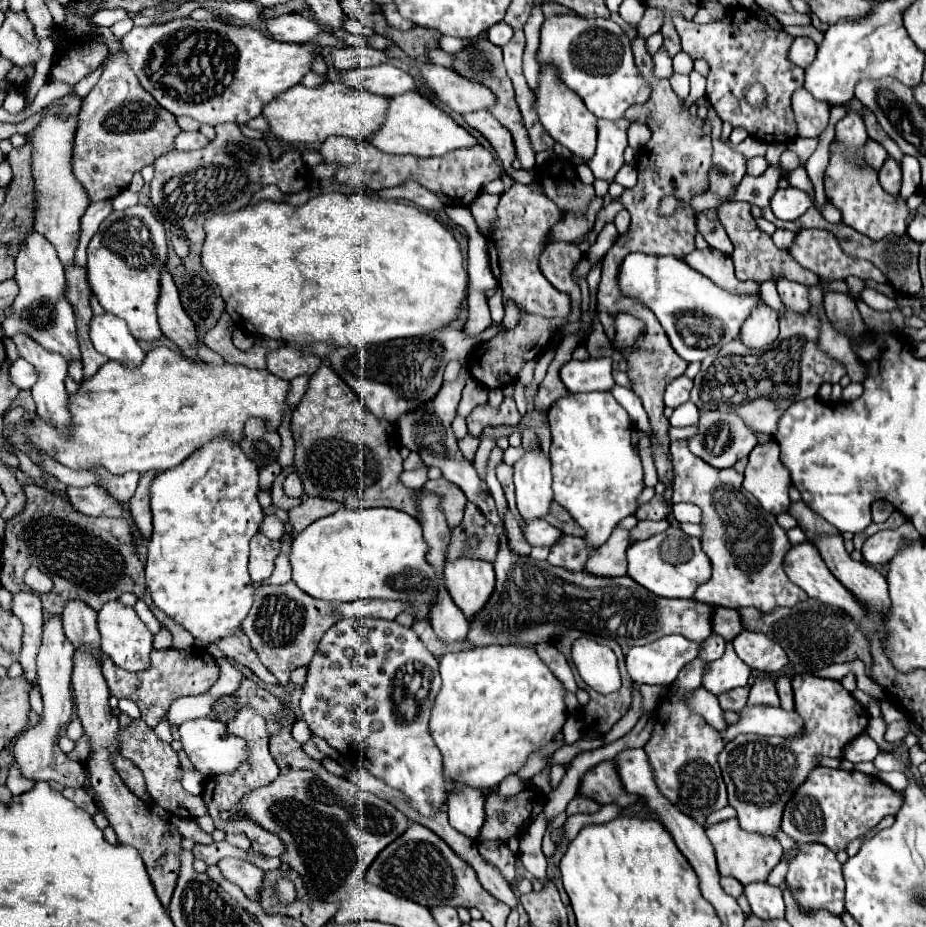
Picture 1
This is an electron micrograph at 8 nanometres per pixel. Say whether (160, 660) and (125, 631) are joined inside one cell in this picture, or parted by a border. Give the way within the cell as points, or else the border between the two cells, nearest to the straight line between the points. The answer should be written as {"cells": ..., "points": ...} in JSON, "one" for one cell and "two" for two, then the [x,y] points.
{"cells":"two","points":[[104,656],[109,657],[117,667],[121,667],[125,671],[138,673],[139,671],[149,669],[150,654],[154,649]]}

